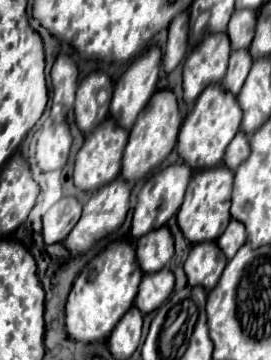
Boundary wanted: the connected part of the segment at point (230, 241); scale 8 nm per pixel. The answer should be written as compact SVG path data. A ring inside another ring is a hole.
M233 218L233 220L229 222L227 230L217 238L217 244L219 244L219 248L223 250L225 258L229 260L229 258L233 258L233 252L237 252L237 248L239 248L245 240L247 240L247 236L245 236L245 226L243 226L239 220Z

